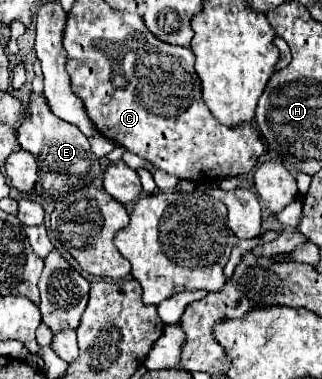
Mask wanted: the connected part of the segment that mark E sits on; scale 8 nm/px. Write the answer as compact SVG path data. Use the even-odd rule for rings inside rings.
M31 94L29 112L31 112L31 118L19 126L17 138L23 146L23 150L33 152L37 158L39 178L33 188L33 194L37 196L39 202L45 202L45 200L57 202L63 196L67 196L69 192L73 192L75 188L87 188L97 178L103 176L99 158L91 152L87 136L77 126L71 126L69 122L55 118L55 114L51 114L47 100L43 96Z

